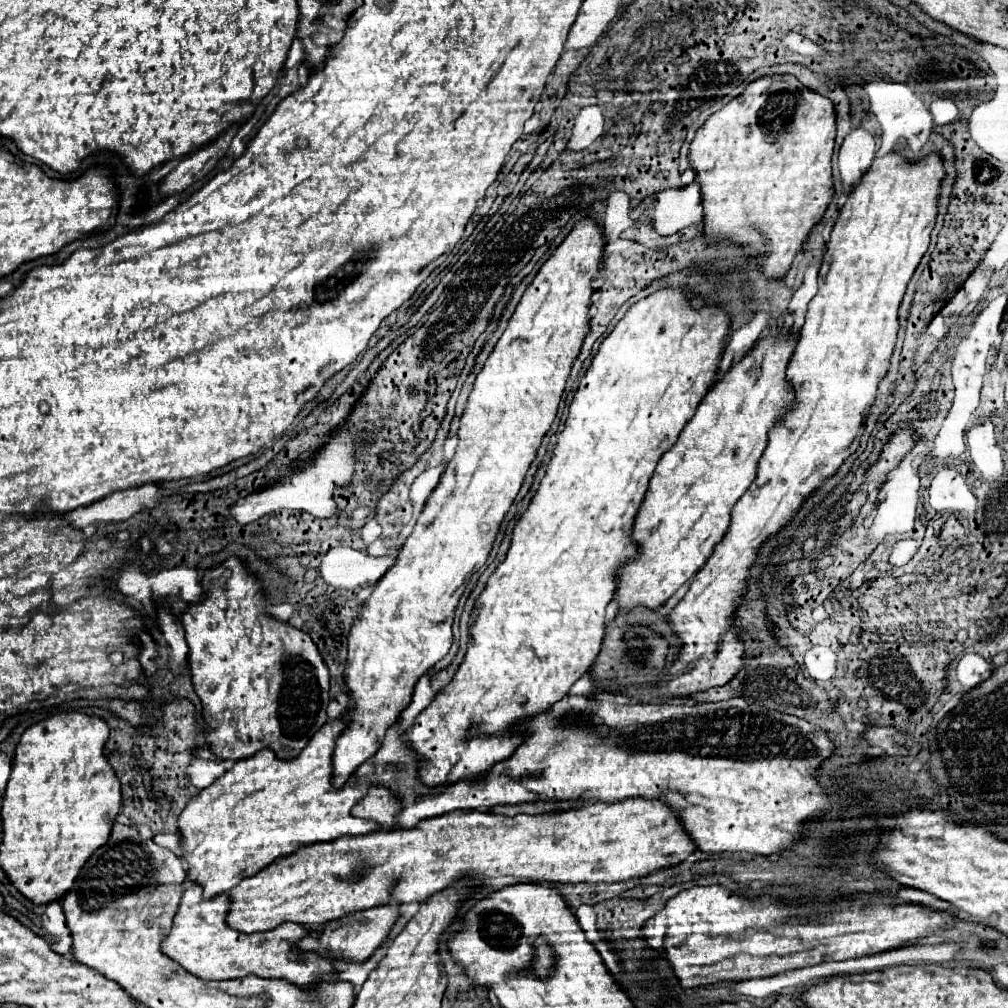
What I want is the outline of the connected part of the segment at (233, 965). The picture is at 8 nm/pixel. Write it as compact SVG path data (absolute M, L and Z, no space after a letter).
M189 885L181 897L179 911L173 919L169 937L161 943L161 951L179 963L185 971L201 979L239 979L247 975L285 979L297 987L313 987L321 977L333 973L333 961L317 953L303 953L295 943L279 941L279 933L305 933L307 929L297 923L283 923L265 933L239 933L225 921L229 911L229 897L217 895L209 901L201 897L201 887Z

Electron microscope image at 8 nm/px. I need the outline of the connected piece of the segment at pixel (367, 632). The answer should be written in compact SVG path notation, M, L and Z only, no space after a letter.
M581 219L573 231L565 237L565 241L555 249L555 253L543 263L543 267L539 269L539 273L535 275L533 283L527 287L527 291L523 293L513 317L509 319L509 325L503 333L503 337L497 341L493 353L489 355L489 359L485 361L485 367L479 371L477 379L475 379L475 387L467 399L467 405L465 405L465 411L463 411L463 417L461 417L461 425L459 425L459 445L457 445L457 451L453 455L453 459L449 461L445 473L441 475L441 481L439 485L435 487L435 491L429 495L421 515L417 517L417 523L411 531L411 535L405 539L397 559L395 559L395 565L387 571L387 575L377 583L377 587L373 589L371 597L363 603L361 607L361 613L359 613L359 621L351 627L351 633L349 633L349 655L347 655L347 667L345 667L345 683L347 683L347 689L349 689L349 695L353 699L353 703L349 705L347 713L349 713L349 727L345 727L345 735L341 735L341 739L337 739L337 747L333 751L333 783L337 783L337 787L341 787L341 783L345 783L345 779L349 779L349 775L359 769L367 759L371 759L375 753L377 753L377 747L381 747L381 739L385 737L385 731L399 719L401 711L411 703L411 697L413 697L413 687L415 683L419 681L419 677L423 673L427 673L437 661L441 661L447 653L449 653L449 647L451 647L451 625L453 625L453 615L455 615L455 607L459 603L459 597L461 593L465 591L465 583L469 581L469 577L481 567L485 565L487 561L487 555L493 547L493 541L495 541L495 535L499 531L499 525L505 517L505 513L509 511L515 495L519 493L521 489L521 483L523 483L523 477L531 465L531 461L535 459L537 455L537 449L541 445L541 439L543 435L549 431L555 415L557 415L557 407L559 407L559 401L561 401L561 393L565 389L565 381L571 373L571 365L573 361L577 359L579 351L581 351L581 345L583 345L583 339L585 335L589 333L589 317L587 317L587 311L589 311L589 303L591 303L591 295L593 295L593 289L591 289L591 279L593 275L599 271L599 263L603 259L603 247L605 247L605 239L603 239L603 233L601 229L591 221L591 219Z

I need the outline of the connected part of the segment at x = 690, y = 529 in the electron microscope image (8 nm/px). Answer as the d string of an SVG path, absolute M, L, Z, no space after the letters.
M779 329L763 337L711 387L673 449L661 457L631 531L641 555L617 573L615 601L625 613L637 605L661 607L697 573L723 539L733 505L755 479L769 429L793 403L793 391L785 379L793 349L795 339L781 335Z

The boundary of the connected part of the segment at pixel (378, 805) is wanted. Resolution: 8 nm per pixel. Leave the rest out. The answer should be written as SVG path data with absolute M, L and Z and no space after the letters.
M369 787L365 799L353 807L353 815L375 821L379 829L395 829L397 827L397 811L401 809L401 799L397 799L395 791L389 791L385 787Z

